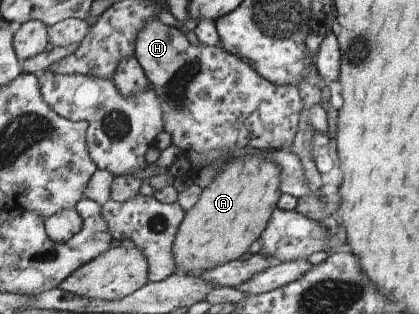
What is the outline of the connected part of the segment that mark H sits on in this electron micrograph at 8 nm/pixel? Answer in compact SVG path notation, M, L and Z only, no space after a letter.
M157 18L151 19L141 29L135 49L135 56L145 69L150 85L161 99L165 131L171 135L171 142L183 155L221 151L223 155L233 157L245 147L288 150L299 133L299 113L303 109L299 89L293 85L275 85L257 73L248 60L229 53L223 47L207 47L201 43L193 45L181 32L179 26L165 25Z

